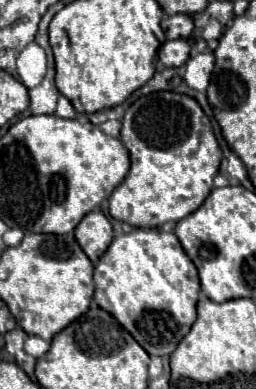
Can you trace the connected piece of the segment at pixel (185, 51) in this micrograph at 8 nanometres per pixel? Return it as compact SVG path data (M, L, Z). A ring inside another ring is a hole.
M178 38L178 40L166 40L160 50L158 50L158 60L166 66L166 68L176 68L182 66L186 60L190 58L190 46L186 40Z

